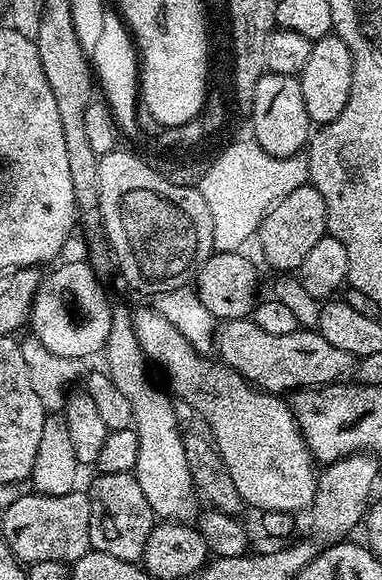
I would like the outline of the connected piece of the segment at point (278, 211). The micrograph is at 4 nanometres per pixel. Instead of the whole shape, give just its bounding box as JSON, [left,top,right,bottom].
[256,185,327,273]

